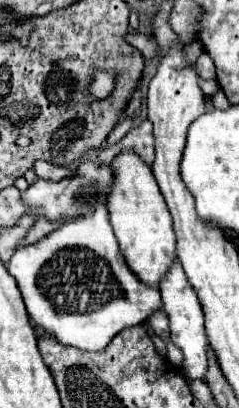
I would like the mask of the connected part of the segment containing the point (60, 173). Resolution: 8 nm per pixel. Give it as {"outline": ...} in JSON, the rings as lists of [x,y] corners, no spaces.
{"outline":[[[35,161],[33,165],[37,177],[41,179],[63,179],[63,177],[69,177],[73,175],[73,169],[71,167],[59,167],[59,165],[53,165],[49,161]]]}

